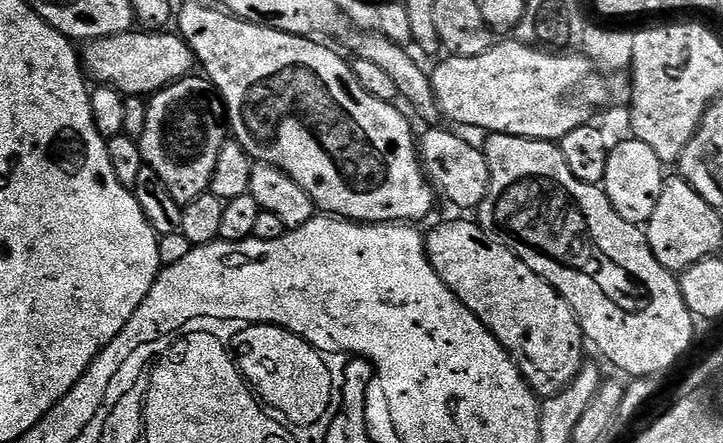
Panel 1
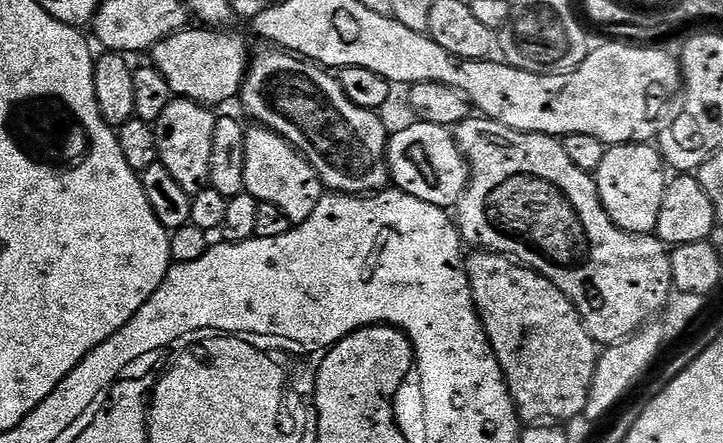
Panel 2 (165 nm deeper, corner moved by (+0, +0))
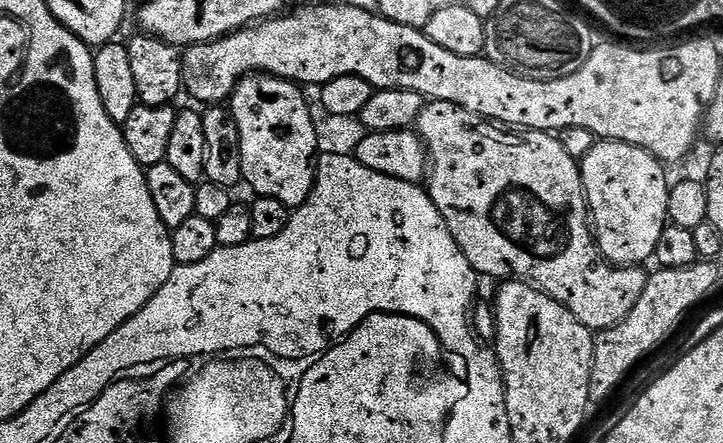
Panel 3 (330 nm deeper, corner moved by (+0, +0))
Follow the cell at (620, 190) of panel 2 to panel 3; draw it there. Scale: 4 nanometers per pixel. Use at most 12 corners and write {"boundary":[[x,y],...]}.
{"boundary":[[600,140],[579,166],[600,255],[644,266],[669,223],[665,165]]}

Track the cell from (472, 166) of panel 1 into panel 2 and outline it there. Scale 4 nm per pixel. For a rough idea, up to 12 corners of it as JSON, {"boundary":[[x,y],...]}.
{"boundary":[[411,123],[388,138],[391,183],[455,209],[470,165],[453,129]]}

